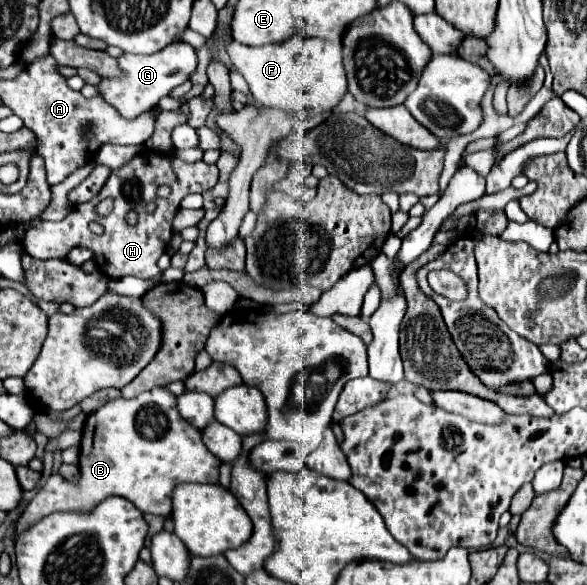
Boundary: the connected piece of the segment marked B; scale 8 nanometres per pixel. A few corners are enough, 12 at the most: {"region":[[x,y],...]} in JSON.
{"region":[[164,387],[86,417],[78,483],[58,473],[16,533],[110,495],[166,517],[220,461]]}

